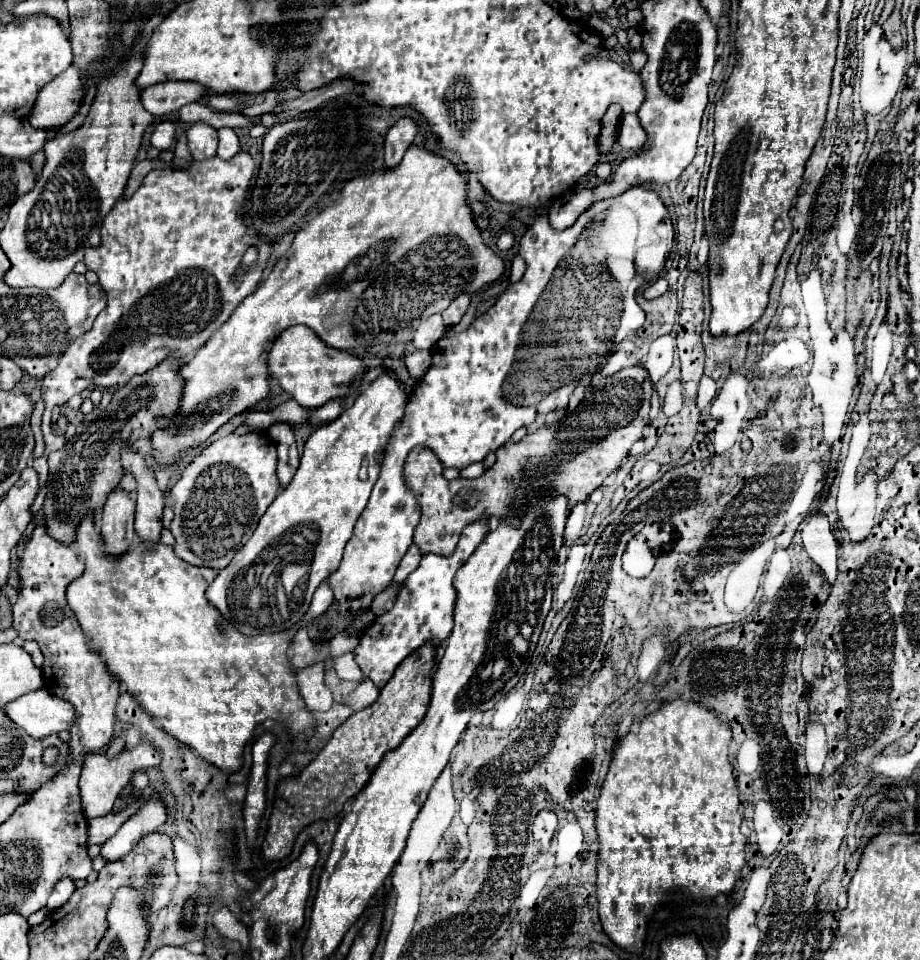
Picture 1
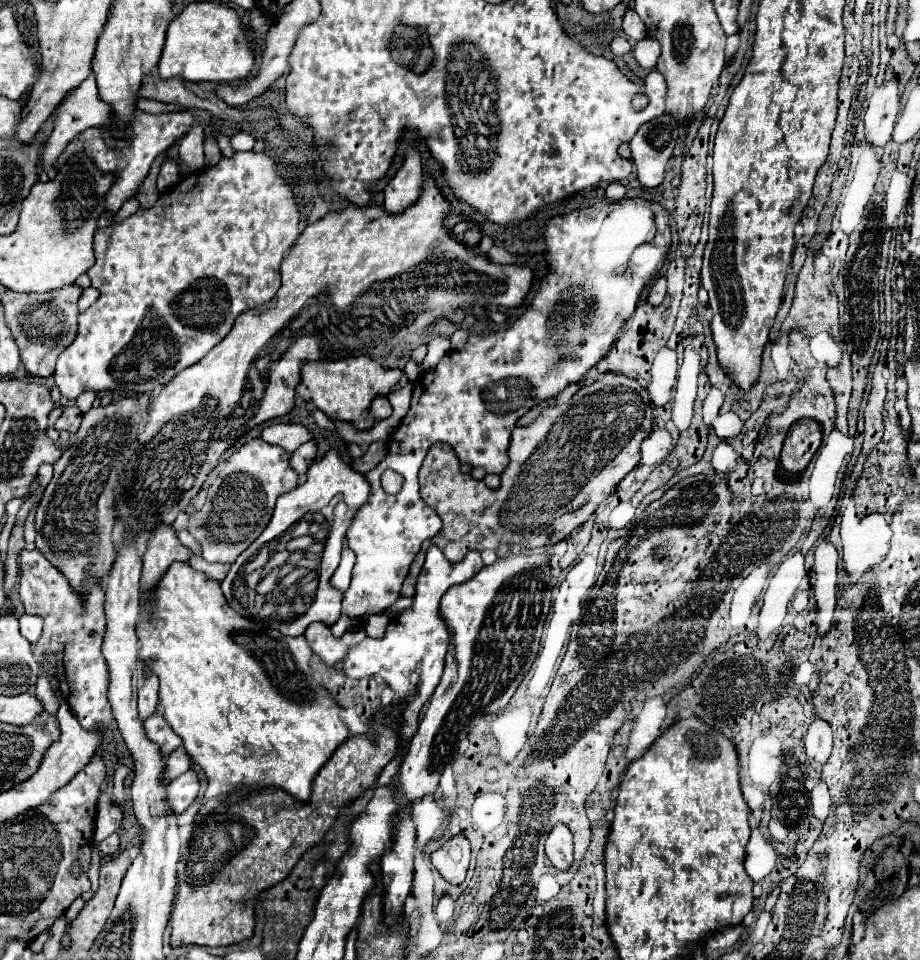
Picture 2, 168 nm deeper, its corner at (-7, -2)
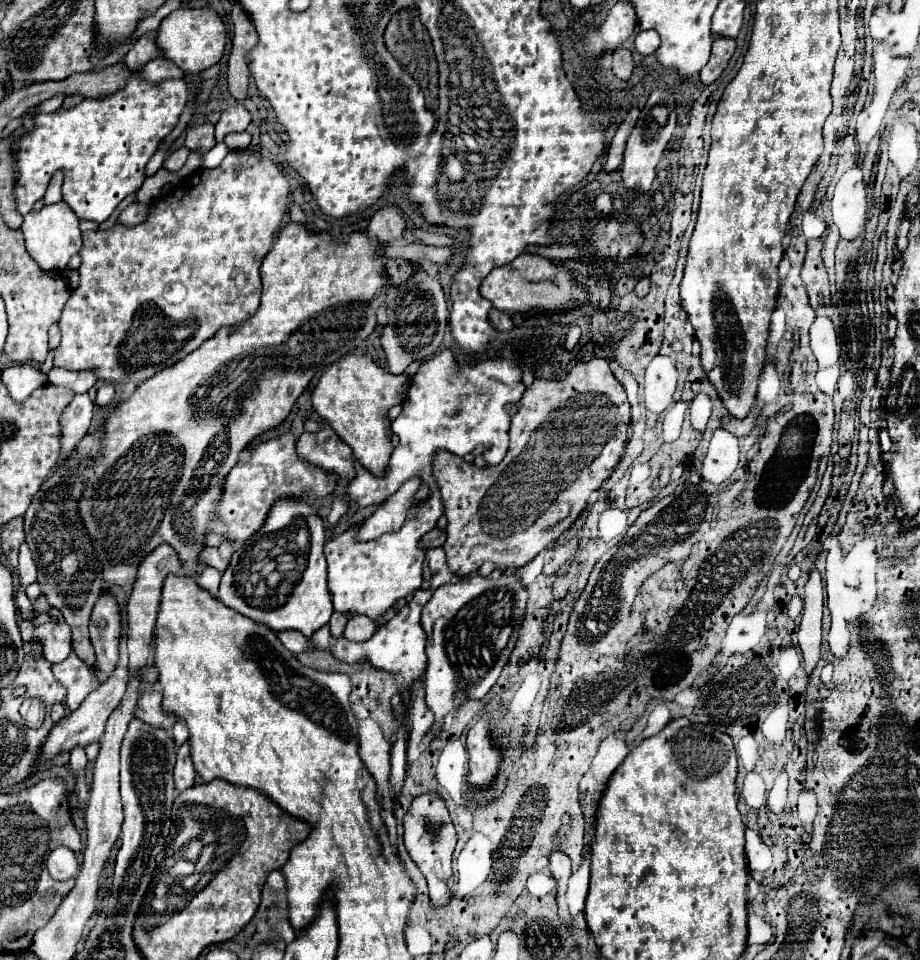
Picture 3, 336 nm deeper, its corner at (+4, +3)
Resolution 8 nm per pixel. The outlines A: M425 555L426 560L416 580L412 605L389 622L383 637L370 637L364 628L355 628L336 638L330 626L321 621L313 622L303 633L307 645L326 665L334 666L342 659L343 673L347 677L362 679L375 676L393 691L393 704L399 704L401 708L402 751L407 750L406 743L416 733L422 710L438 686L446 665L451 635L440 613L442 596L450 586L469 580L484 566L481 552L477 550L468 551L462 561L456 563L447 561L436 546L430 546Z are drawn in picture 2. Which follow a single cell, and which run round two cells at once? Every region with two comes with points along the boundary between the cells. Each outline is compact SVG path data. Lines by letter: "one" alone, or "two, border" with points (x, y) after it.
A: two, border (367, 636), (356, 644), (343, 659)

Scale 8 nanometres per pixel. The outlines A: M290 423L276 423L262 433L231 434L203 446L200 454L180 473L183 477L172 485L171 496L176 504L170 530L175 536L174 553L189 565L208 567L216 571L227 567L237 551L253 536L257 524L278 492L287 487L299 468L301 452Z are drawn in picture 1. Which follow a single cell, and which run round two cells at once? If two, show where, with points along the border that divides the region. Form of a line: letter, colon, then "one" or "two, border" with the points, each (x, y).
A: two, border (267, 431), (268, 437), (276, 448), (277, 463), (275, 469), (279, 484), (282, 487)

